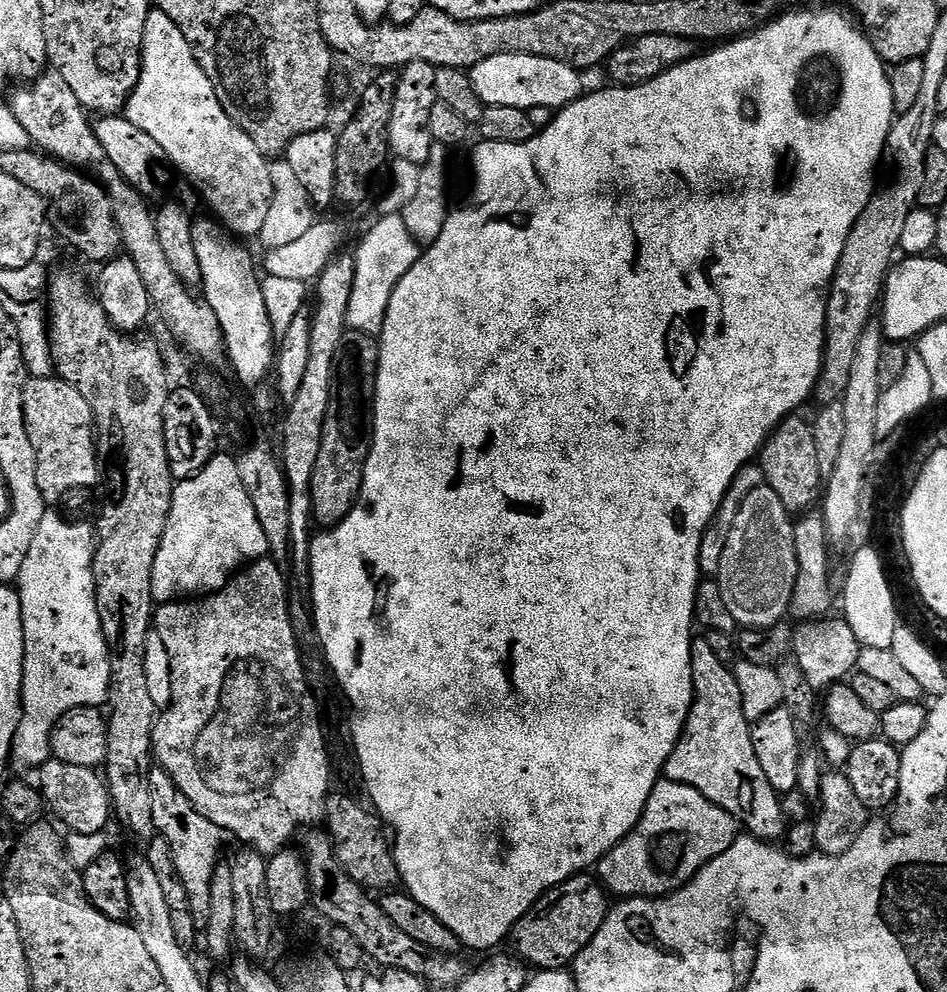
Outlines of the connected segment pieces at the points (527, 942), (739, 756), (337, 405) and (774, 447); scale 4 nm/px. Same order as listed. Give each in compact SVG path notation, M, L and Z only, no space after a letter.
M592 874L571 876L557 888L545 892L529 912L516 923L510 933L515 955L536 970L564 970L575 965L578 954L602 930L610 911L609 893Z
M700 638L692 641L692 690L692 709L684 727L684 735L664 763L663 775L701 792L710 802L729 812L747 835L756 836L765 842L779 841L786 831L784 808L780 805L782 796L774 790L774 786L770 786L758 762L758 754L754 754L752 724L746 714L742 714L742 690L738 690L736 673L724 665L723 658L716 653L710 641Z
M345 332L334 353L330 406L326 410L322 450L318 450L318 466L314 466L312 479L312 518L321 529L331 530L341 524L360 498L364 467L372 449L376 372L379 369L379 339L365 332Z
M793 414L788 419L783 420L771 436L760 449L758 463L760 469L764 471L764 483L767 487L774 490L774 494L778 494L778 498L782 498L782 502L787 506L789 513L804 514L809 510L817 507L818 501L822 496L822 489L826 484L826 477L822 474L822 469L818 467L818 453L814 446L814 434L812 433L812 425L806 419L803 420L803 415Z

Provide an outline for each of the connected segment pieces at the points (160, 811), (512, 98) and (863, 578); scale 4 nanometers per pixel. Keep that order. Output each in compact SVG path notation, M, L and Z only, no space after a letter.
M159 766L153 767L150 774L150 803L154 805L154 826L159 839L170 846L174 866L182 886L186 886L186 898L190 902L190 914L194 918L197 929L207 929L210 922L210 884L216 873L217 864L221 863L220 836L222 830L210 818L202 815L195 806L178 790L174 778L166 774Z
M498 54L494 58L486 58L486 62L478 62L478 66L470 69L470 75L474 90L478 90L486 106L550 107L559 110L580 99L585 91L580 81L581 73L571 64L530 54Z
M872 546L855 549L856 557L848 568L848 581L844 584L844 611L842 616L850 624L858 642L866 648L891 648L898 627L896 600L884 573L884 564Z

